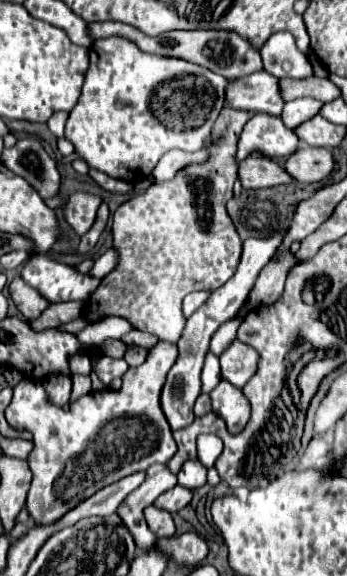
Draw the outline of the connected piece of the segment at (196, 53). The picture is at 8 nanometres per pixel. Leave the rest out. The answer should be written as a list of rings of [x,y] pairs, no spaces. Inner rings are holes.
[[[89,22],[87,32],[89,32],[91,40],[109,38],[109,36],[127,38],[133,44],[137,44],[139,50],[143,50],[143,52],[169,56],[169,58],[181,58],[181,60],[199,64],[207,70],[213,70],[215,74],[221,74],[227,80],[243,78],[255,70],[261,70],[259,50],[255,46],[251,46],[251,42],[247,38],[239,36],[237,32],[229,32],[229,30],[175,30],[175,32],[165,32],[159,38],[151,38],[151,36],[147,36],[147,34],[143,36],[143,34],[139,34],[139,30],[119,24],[119,22]]]

